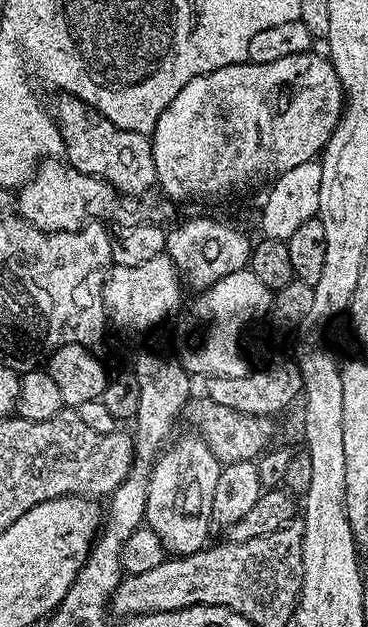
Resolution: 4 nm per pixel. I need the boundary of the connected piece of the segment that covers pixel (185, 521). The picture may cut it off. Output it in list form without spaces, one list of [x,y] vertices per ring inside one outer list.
[[[190,438],[179,439],[175,444],[172,442],[156,458],[147,494],[146,526],[161,537],[163,546],[175,557],[192,555],[208,546],[210,539],[207,538],[213,532],[213,492],[217,489],[217,477],[221,470],[217,457],[213,457],[203,440]]]

